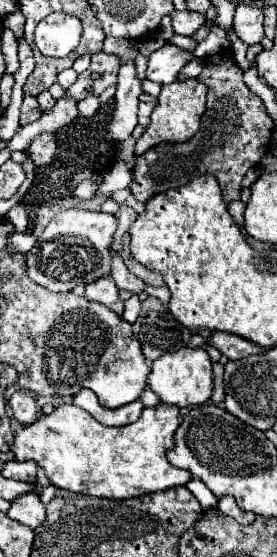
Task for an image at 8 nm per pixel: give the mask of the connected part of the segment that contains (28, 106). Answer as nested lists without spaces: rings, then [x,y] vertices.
[[[23,95],[23,105],[21,105],[21,125],[33,123],[41,117],[41,109],[35,97],[31,95]]]

